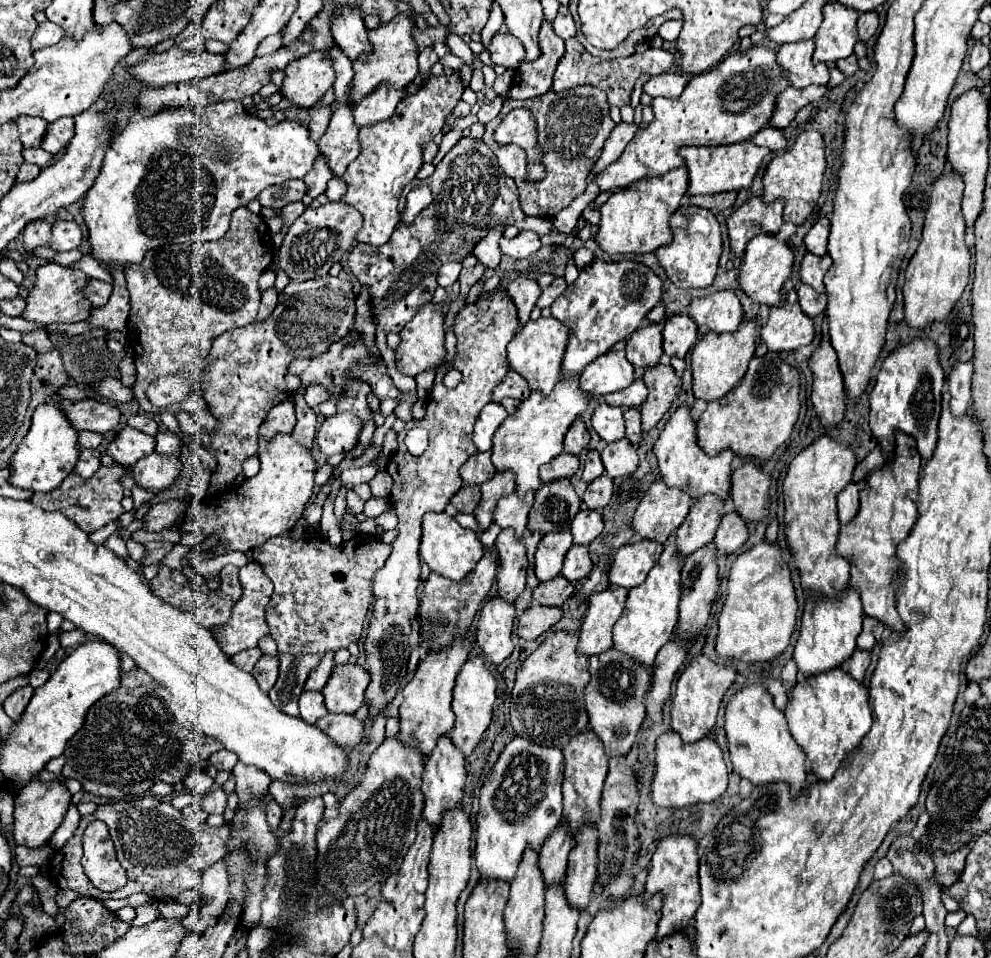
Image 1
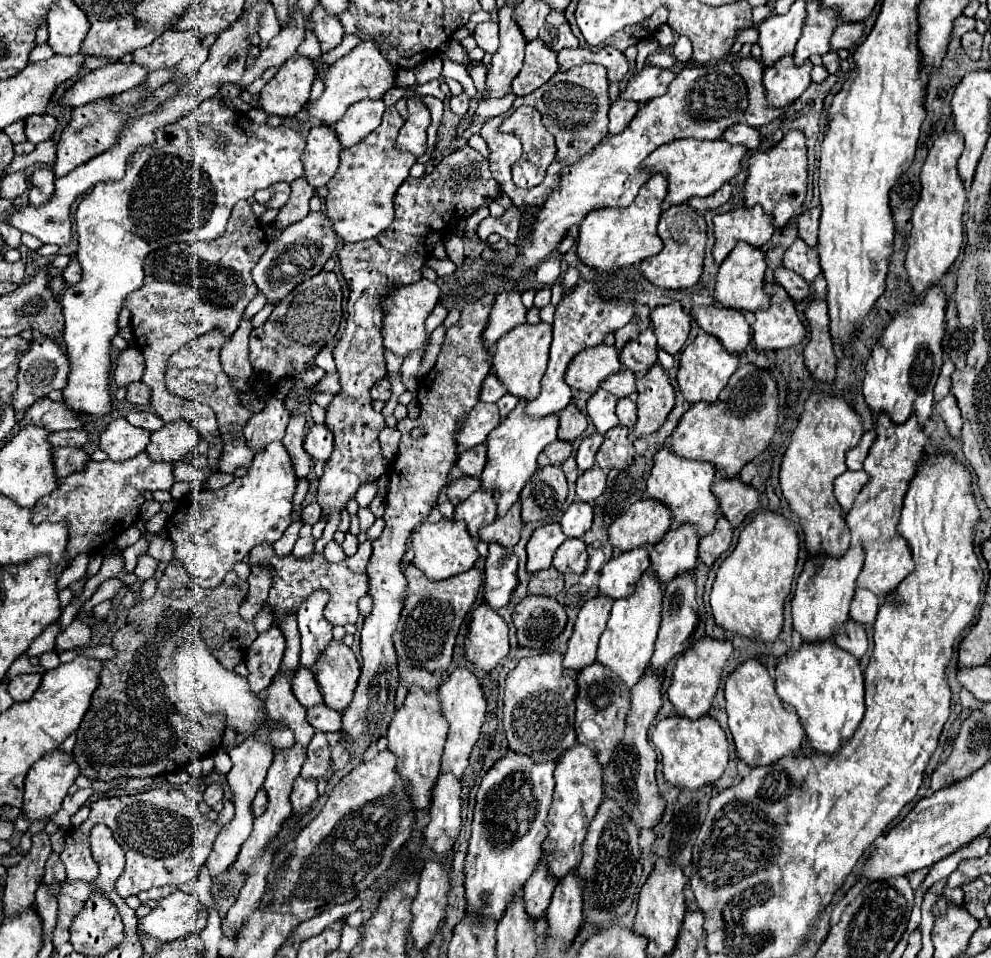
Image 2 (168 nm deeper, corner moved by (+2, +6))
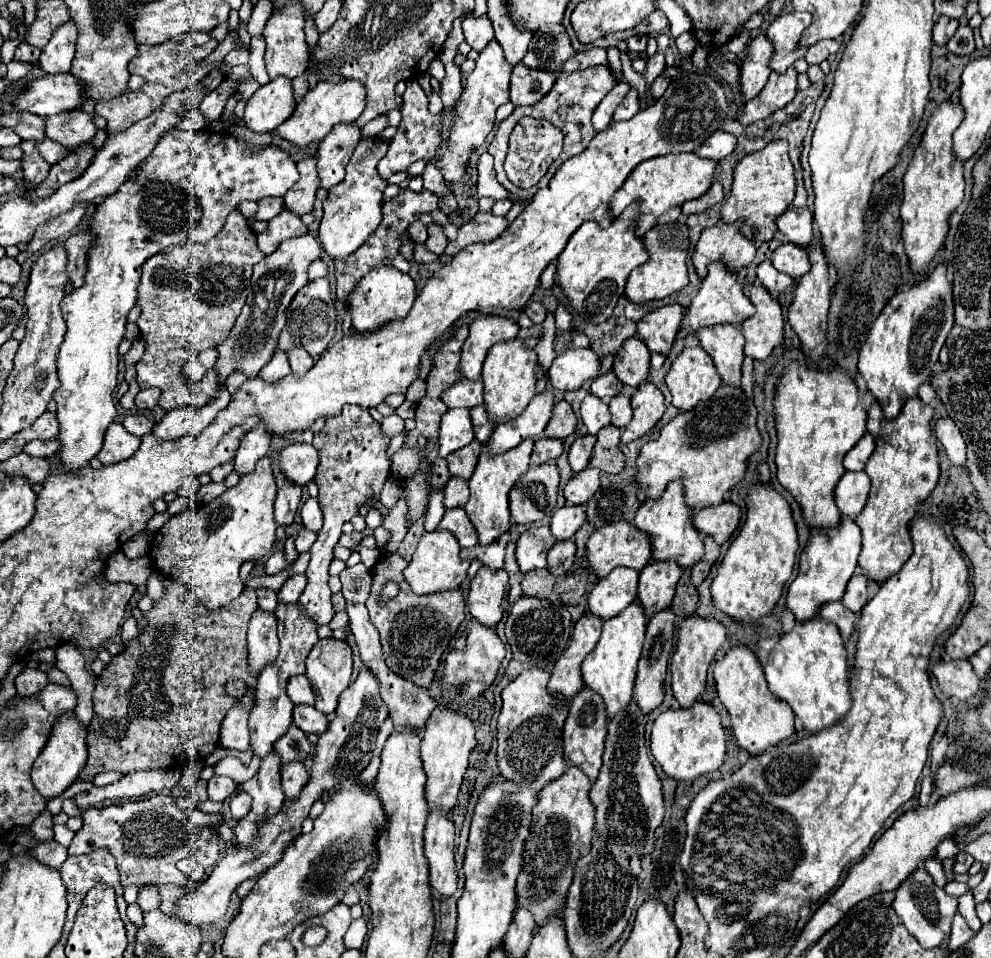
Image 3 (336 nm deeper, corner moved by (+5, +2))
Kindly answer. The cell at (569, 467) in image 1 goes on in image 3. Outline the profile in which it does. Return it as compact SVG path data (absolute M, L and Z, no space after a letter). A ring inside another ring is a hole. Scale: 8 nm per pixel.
M537 438L531 454L533 464L555 462L563 452L563 442L559 438Z

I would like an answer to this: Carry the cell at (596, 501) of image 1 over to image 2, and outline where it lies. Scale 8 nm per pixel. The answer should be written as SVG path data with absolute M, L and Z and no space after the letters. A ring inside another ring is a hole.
M590 468L576 480L576 494L584 502L594 502L604 492L604 488L606 488L606 476L600 468Z

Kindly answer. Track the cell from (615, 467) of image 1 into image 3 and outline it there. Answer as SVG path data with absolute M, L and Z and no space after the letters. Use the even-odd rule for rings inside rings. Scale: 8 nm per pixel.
M613 424L601 428L597 432L597 442L595 442L589 464L593 468L599 468L601 472L619 474L625 466L625 456L619 450L619 438L621 438L621 432Z

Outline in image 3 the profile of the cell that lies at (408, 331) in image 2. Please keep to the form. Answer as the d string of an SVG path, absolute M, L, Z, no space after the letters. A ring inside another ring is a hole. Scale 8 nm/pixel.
M377 264L375 268L371 268L369 274L365 274L359 280L359 284L347 296L347 308L351 312L351 328L355 332L369 332L395 318L405 318L415 296L417 296L415 282L409 274L399 272L389 264Z

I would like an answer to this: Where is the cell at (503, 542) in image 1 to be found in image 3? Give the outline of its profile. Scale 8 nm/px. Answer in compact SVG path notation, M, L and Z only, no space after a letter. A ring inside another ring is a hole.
M481 568L477 576L471 580L467 608L477 622L495 628L507 606L507 594L509 594L507 572L505 570L487 572L487 568Z

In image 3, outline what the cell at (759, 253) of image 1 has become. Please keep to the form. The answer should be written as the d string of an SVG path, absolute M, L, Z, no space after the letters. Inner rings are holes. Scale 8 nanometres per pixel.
M709 264L709 274L703 278L699 292L695 294L695 298L691 300L679 330L687 330L689 334L695 334L701 326L713 326L713 324L741 324L743 320L747 320L747 316L751 316L751 312L755 310L755 306L743 296L743 286L737 282L737 272L723 272L723 268L719 268L719 264Z

